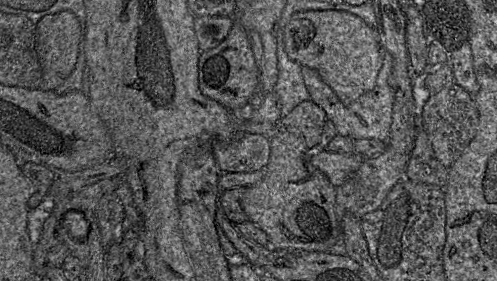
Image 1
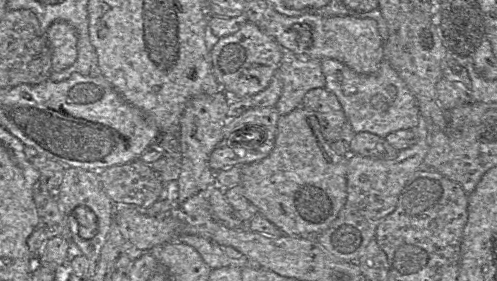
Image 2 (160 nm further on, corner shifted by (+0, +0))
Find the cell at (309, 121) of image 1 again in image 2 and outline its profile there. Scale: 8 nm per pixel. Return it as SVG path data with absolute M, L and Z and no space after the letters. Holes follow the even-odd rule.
M325 87L309 90L303 97L301 106L315 114L327 142L331 144L339 138L346 117L335 94Z

